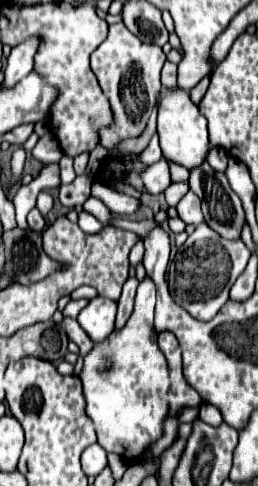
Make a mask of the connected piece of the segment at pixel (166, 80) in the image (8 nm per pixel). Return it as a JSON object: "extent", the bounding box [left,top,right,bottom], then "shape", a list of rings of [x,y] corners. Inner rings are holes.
{"extent":[162,61,176,87],"shape":[[[166,61],[164,63],[164,69],[162,69],[162,87],[176,87],[176,65]]]}

